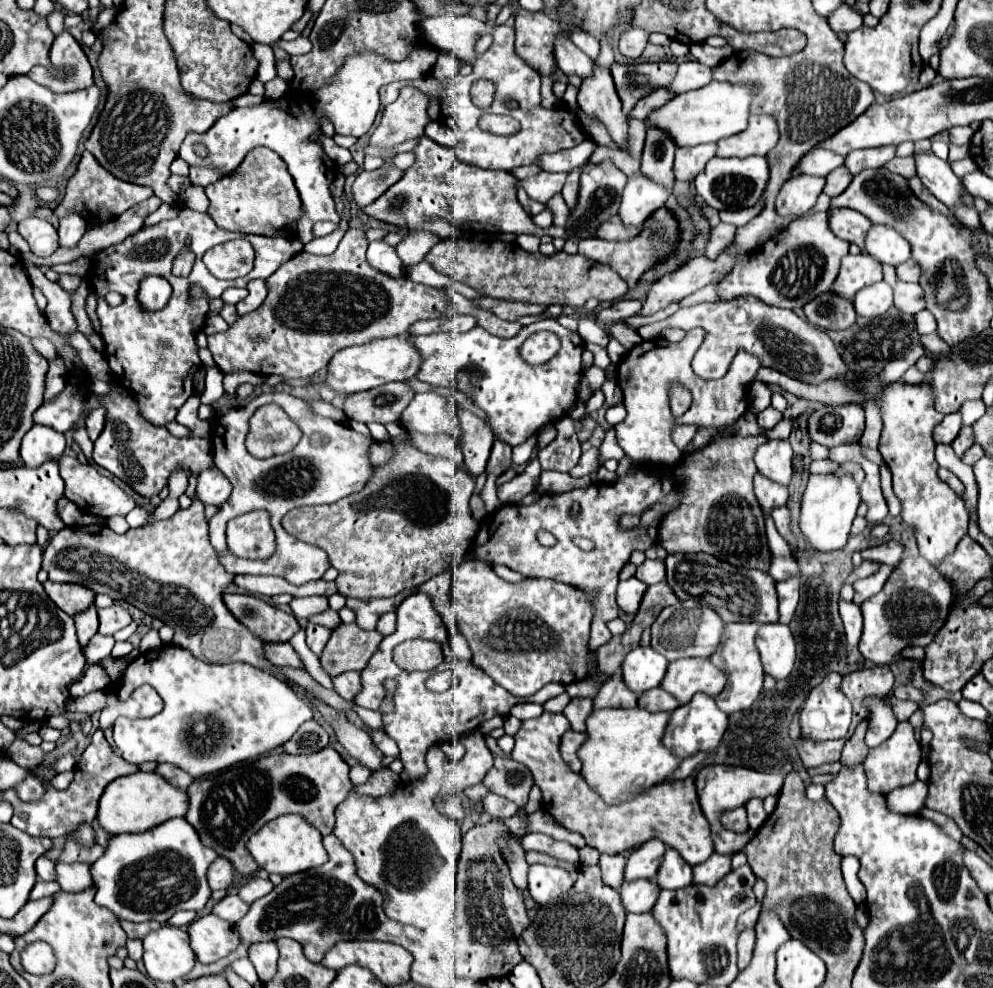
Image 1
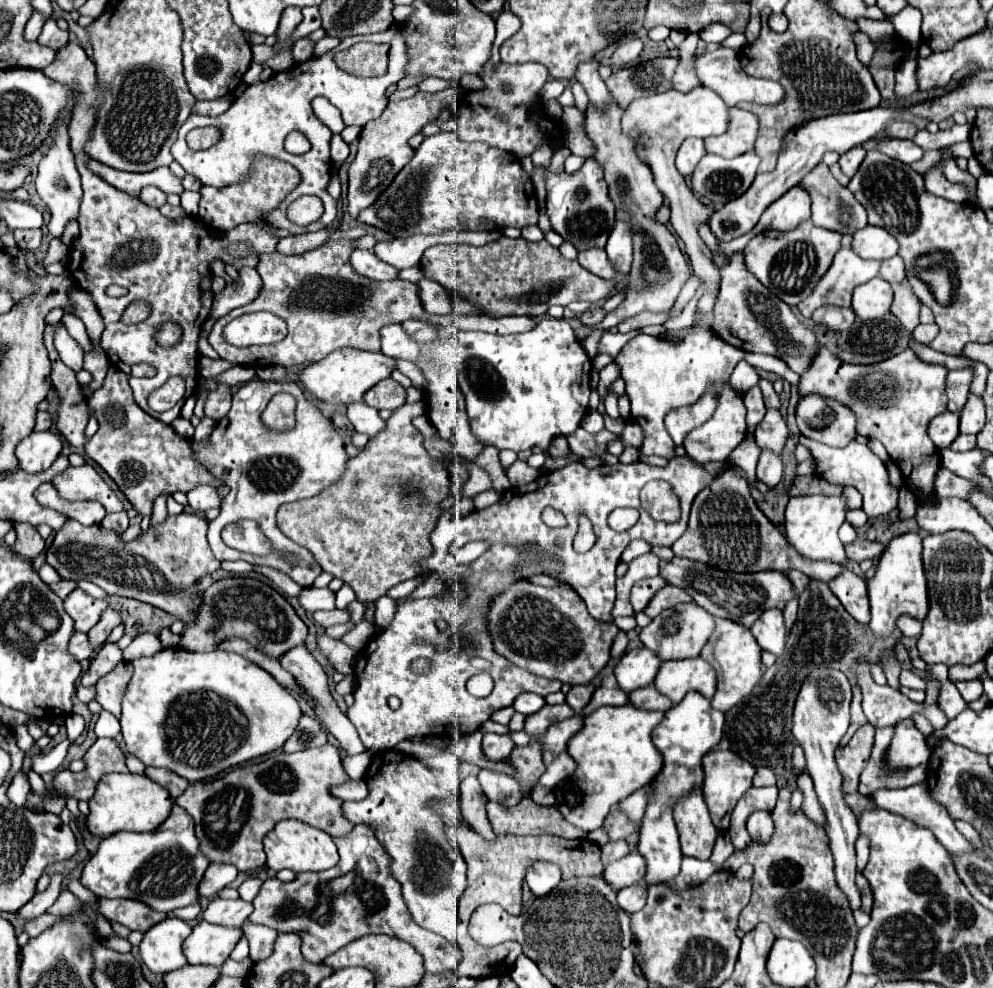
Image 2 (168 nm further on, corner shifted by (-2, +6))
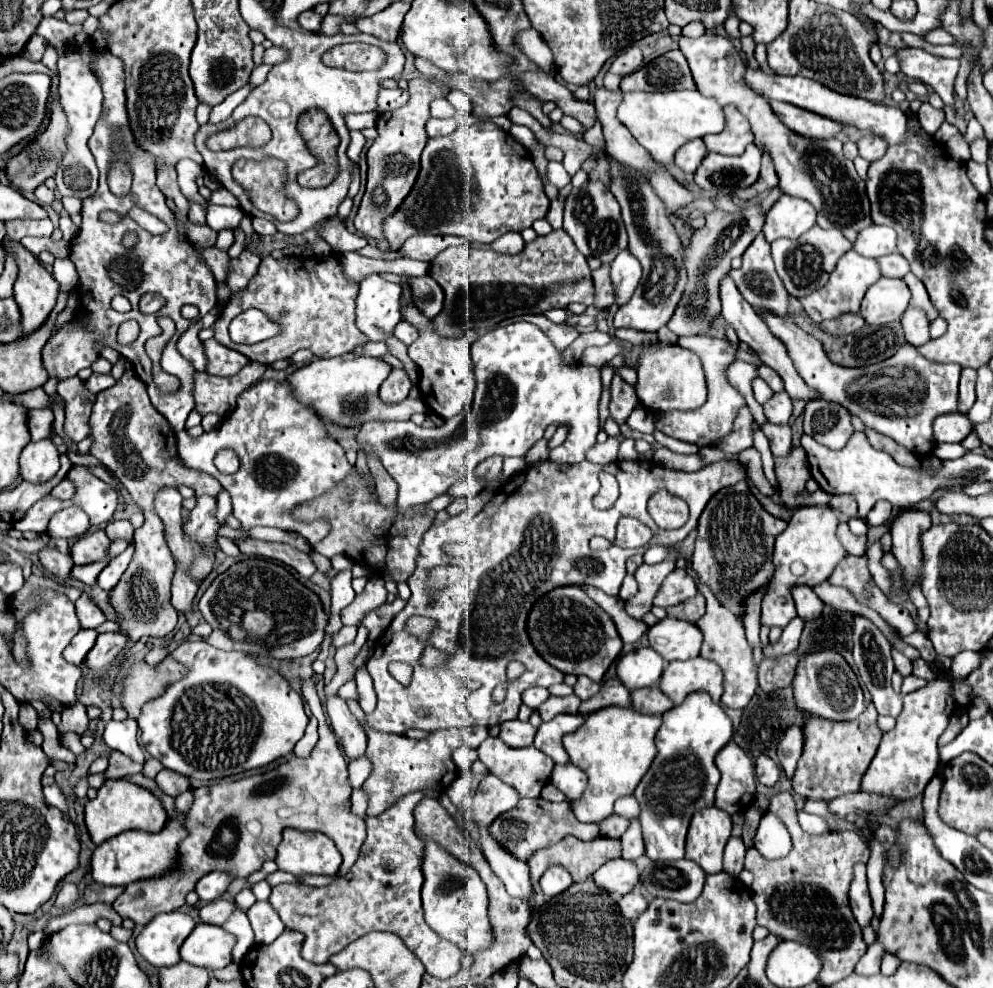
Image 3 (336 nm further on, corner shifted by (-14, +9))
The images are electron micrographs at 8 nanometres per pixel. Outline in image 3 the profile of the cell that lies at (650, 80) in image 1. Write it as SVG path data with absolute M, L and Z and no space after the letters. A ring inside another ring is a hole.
M671 50L621 80L623 92L669 92L695 88L681 50Z

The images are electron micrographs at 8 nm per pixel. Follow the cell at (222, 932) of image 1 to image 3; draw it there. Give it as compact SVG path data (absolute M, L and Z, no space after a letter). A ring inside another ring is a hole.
M197 924L191 936L181 946L181 958L189 964L203 966L207 970L217 970L233 962L233 946L235 936L227 934L227 930L223 930L221 926Z

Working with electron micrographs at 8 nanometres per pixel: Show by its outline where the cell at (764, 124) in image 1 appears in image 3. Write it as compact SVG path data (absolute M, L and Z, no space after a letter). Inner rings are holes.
M725 106L725 116L727 116L727 126L719 134L709 134L703 138L707 150L719 152L719 154L743 154L747 144L755 142L755 136L751 134L751 124L735 106Z

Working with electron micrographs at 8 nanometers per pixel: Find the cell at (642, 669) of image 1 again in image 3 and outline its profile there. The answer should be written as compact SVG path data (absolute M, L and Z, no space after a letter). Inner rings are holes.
M639 646L629 650L617 662L617 676L629 688L645 688L655 686L663 674L665 660L651 646Z

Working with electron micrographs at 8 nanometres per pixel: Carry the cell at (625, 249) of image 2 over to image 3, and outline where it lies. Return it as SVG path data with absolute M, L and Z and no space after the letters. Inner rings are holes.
M629 248L621 250L621 254L611 262L611 280L617 292L617 304L625 304L641 280L639 260L629 252Z

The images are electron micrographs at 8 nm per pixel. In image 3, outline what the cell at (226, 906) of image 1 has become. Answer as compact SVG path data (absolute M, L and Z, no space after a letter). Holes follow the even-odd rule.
M219 898L219 900L213 900L209 904L205 904L201 910L199 910L199 918L207 924L217 924L221 926L223 922L227 922L227 918L239 910L239 906L233 902L233 900L227 900L227 898Z

